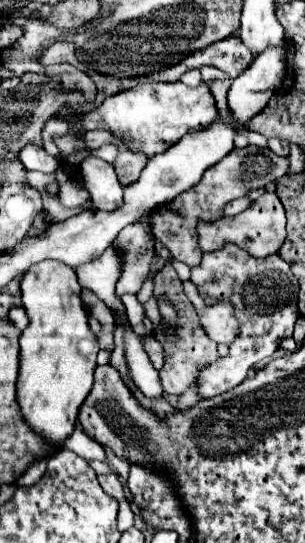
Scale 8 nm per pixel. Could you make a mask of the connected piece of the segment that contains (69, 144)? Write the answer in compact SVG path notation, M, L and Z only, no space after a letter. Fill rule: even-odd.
M180 81L174 83L140 83L134 89L120 91L108 99L100 107L90 113L74 115L66 107L60 109L60 119L70 125L66 135L54 135L54 143L60 149L60 171L78 183L78 167L66 155L80 155L78 139L84 139L88 131L106 129L114 135L120 135L124 143L128 143L128 151L140 151L148 159L152 155L164 153L172 143L178 143L188 131L200 131L200 127L208 127L212 119L218 119L218 107L214 103L214 95L208 83L200 83L198 87L188 87Z

